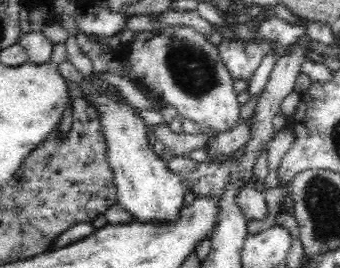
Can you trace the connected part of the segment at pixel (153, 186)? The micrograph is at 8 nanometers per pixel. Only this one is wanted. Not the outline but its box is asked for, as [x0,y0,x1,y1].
[58,62,186,222]

